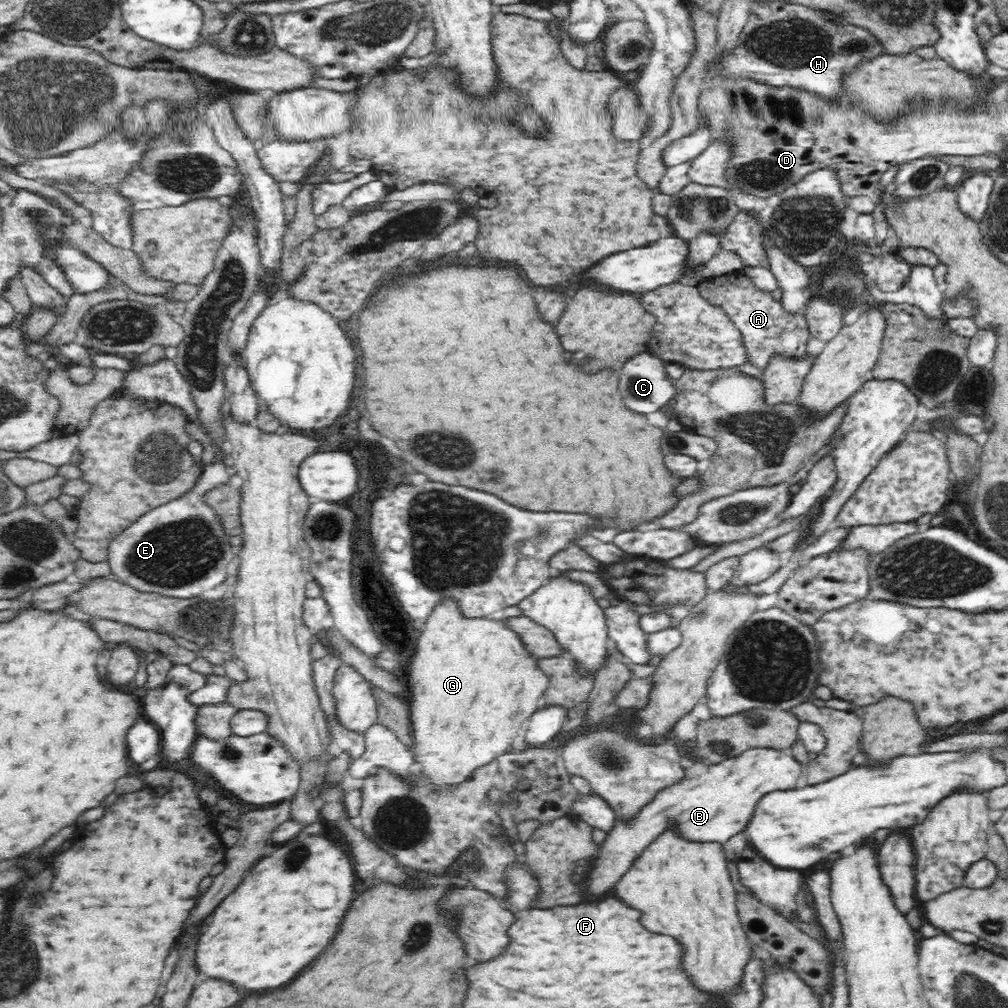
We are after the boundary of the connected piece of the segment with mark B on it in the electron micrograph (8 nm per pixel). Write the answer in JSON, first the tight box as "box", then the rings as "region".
{"box":[586,748,802,900],"region":[[[752,748],[740,756],[728,757],[714,765],[706,761],[689,763],[684,780],[678,780],[678,784],[673,784],[672,787],[662,788],[662,792],[657,792],[658,796],[642,807],[628,822],[616,821],[612,824],[605,840],[598,846],[598,854],[591,865],[594,868],[590,870],[586,880],[586,892],[590,894],[590,898],[596,900],[600,900],[602,896],[610,896],[614,884],[622,878],[622,872],[626,872],[626,868],[634,864],[634,858],[639,857],[647,849],[646,846],[668,828],[668,824],[674,824],[676,832],[687,841],[723,845],[734,834],[742,832],[742,828],[746,828],[746,824],[750,822],[750,812],[755,811],[755,806],[763,796],[769,792],[796,788],[800,774],[802,765],[789,752],[772,748]]]}

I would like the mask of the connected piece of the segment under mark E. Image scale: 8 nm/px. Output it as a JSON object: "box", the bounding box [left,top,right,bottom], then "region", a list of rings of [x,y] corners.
{"box":[107,460,235,599],"region":[[[223,460],[202,466],[199,479],[189,493],[143,513],[132,522],[130,528],[126,528],[124,532],[118,533],[116,538],[111,539],[108,542],[110,546],[107,549],[107,561],[114,578],[140,592],[179,599],[198,598],[206,590],[212,590],[219,584],[223,584],[228,577],[228,564],[235,554],[232,553],[229,543],[230,536],[225,533],[221,520],[204,496],[217,486],[226,484],[232,472]]]}

